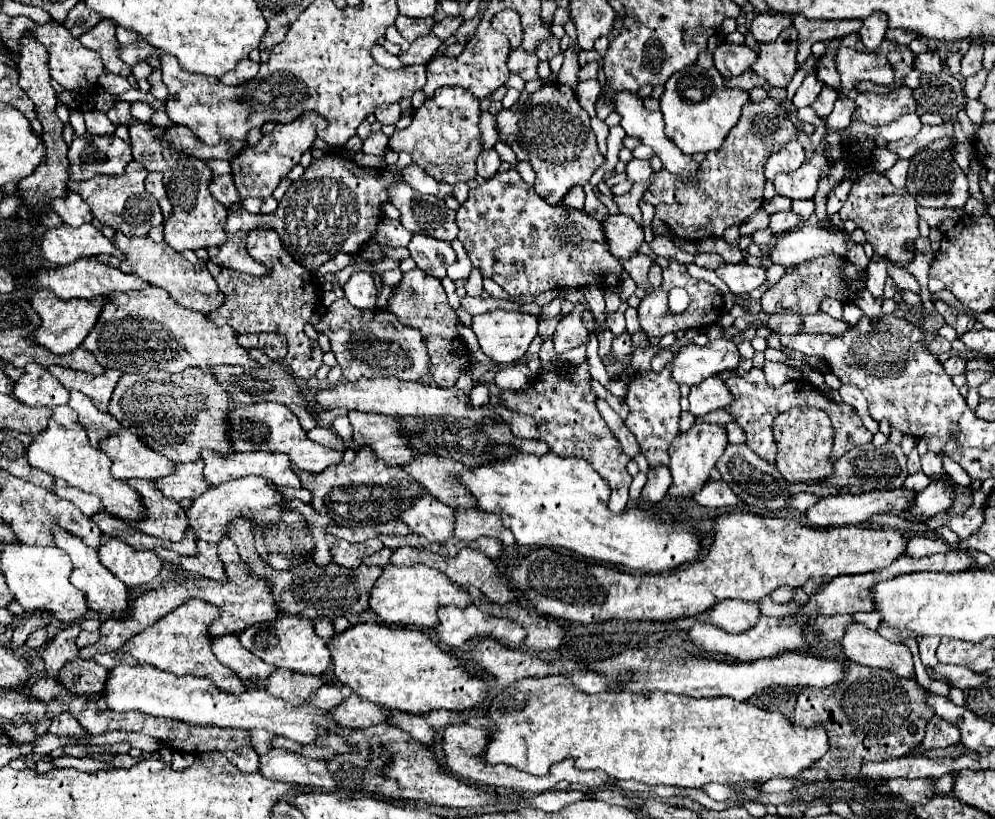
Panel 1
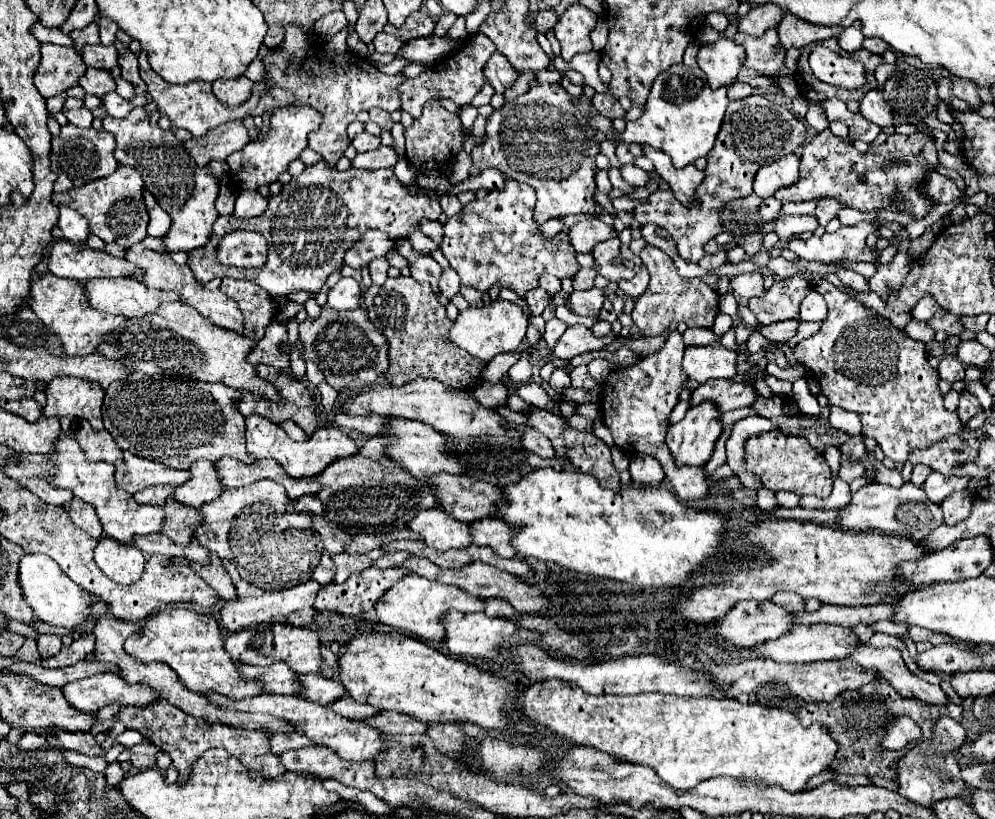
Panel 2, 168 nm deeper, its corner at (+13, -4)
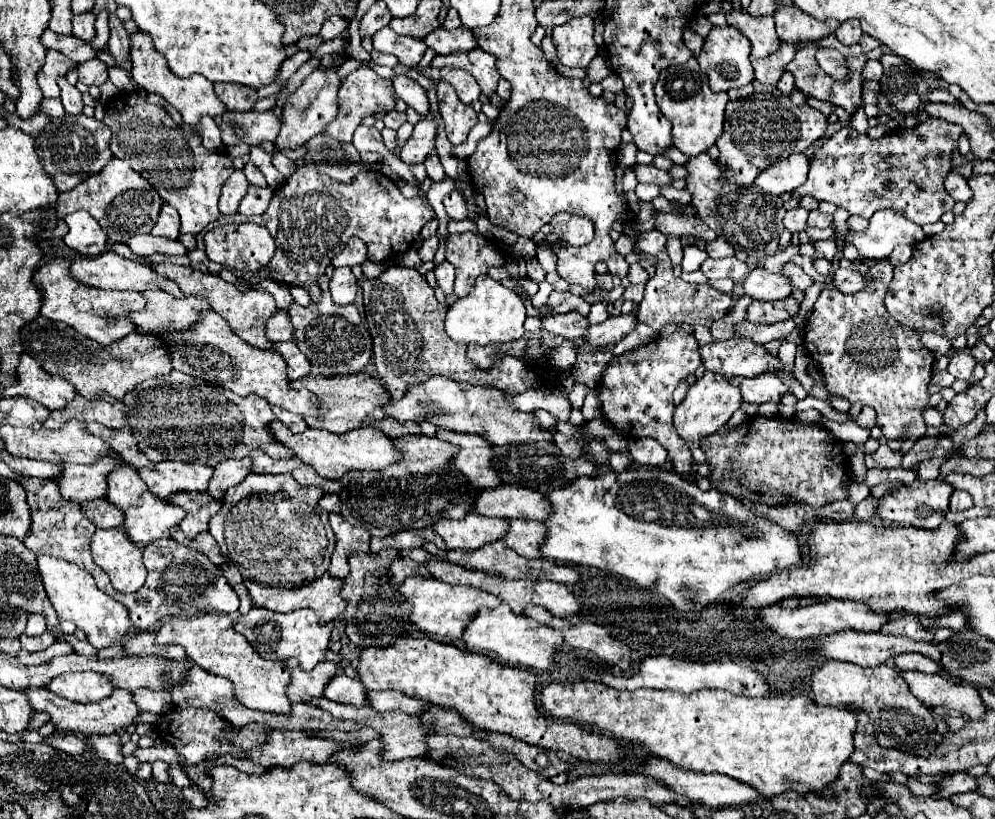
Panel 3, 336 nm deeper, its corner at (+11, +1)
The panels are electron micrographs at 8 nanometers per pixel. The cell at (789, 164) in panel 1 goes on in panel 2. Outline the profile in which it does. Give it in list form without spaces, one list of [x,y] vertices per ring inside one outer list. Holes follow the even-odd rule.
[[[790,154],[784,160],[778,160],[758,170],[754,180],[754,192],[760,198],[770,198],[774,196],[776,190],[796,184],[798,172],[800,172],[800,158],[796,154]]]

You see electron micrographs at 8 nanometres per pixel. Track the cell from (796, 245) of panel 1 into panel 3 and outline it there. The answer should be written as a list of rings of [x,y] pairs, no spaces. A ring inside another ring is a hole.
[[[876,211],[864,231],[846,231],[844,239],[840,239],[840,245],[852,245],[864,259],[880,261],[886,259],[894,247],[902,243],[914,245],[924,237],[926,233],[922,231],[922,227],[908,221],[902,213]]]

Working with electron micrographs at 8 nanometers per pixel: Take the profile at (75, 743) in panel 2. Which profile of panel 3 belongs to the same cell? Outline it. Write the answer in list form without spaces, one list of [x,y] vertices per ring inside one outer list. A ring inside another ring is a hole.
[[[116,733],[112,735],[94,735],[94,737],[88,737],[86,739],[88,747],[100,757],[100,759],[106,759],[110,763],[122,763],[122,753],[120,753],[120,737]]]

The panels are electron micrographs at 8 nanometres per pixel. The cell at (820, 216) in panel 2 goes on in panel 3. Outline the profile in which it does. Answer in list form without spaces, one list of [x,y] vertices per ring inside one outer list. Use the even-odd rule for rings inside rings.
[[[818,209],[810,211],[810,217],[808,217],[808,226],[825,229],[831,223],[832,223],[832,218],[830,215],[820,213]]]

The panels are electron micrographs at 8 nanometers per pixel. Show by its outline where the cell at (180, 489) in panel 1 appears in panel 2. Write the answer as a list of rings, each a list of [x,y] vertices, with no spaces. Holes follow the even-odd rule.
[[[200,460],[192,470],[192,480],[178,486],[174,492],[174,500],[200,508],[202,504],[212,502],[224,492],[224,484],[218,480],[218,464],[210,460]]]

